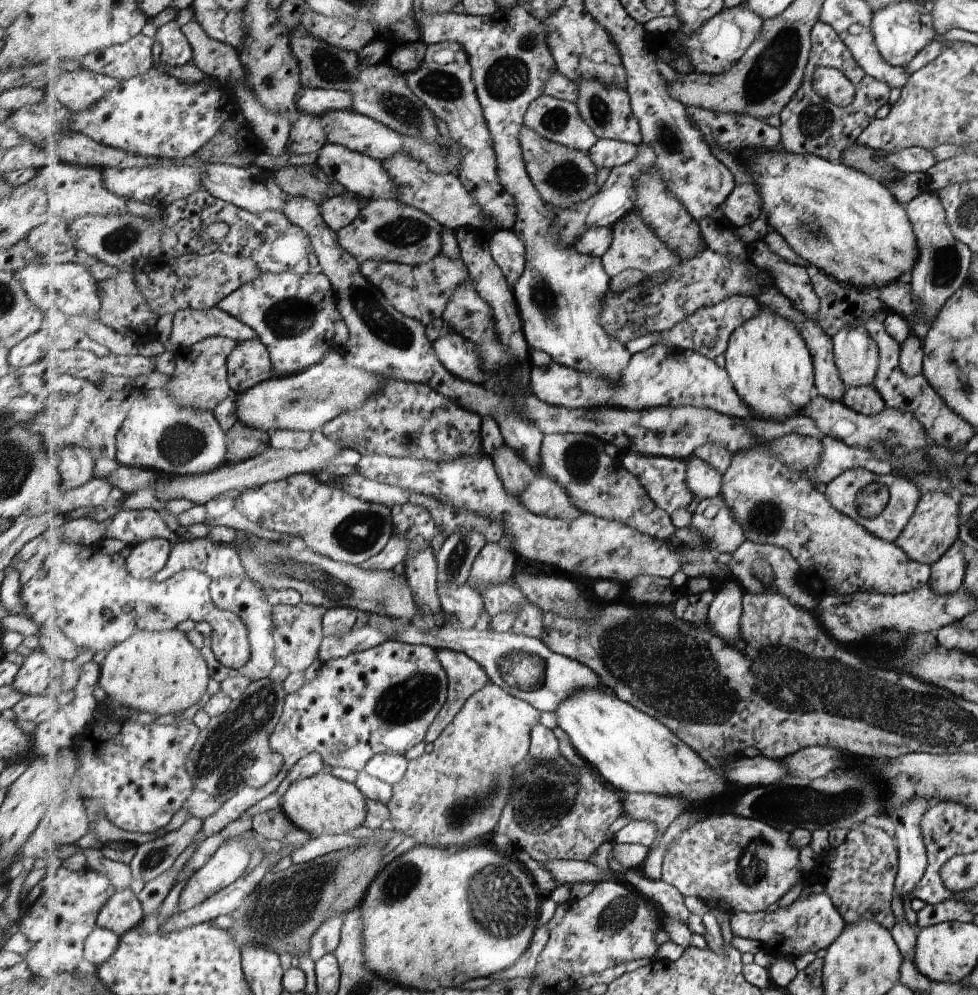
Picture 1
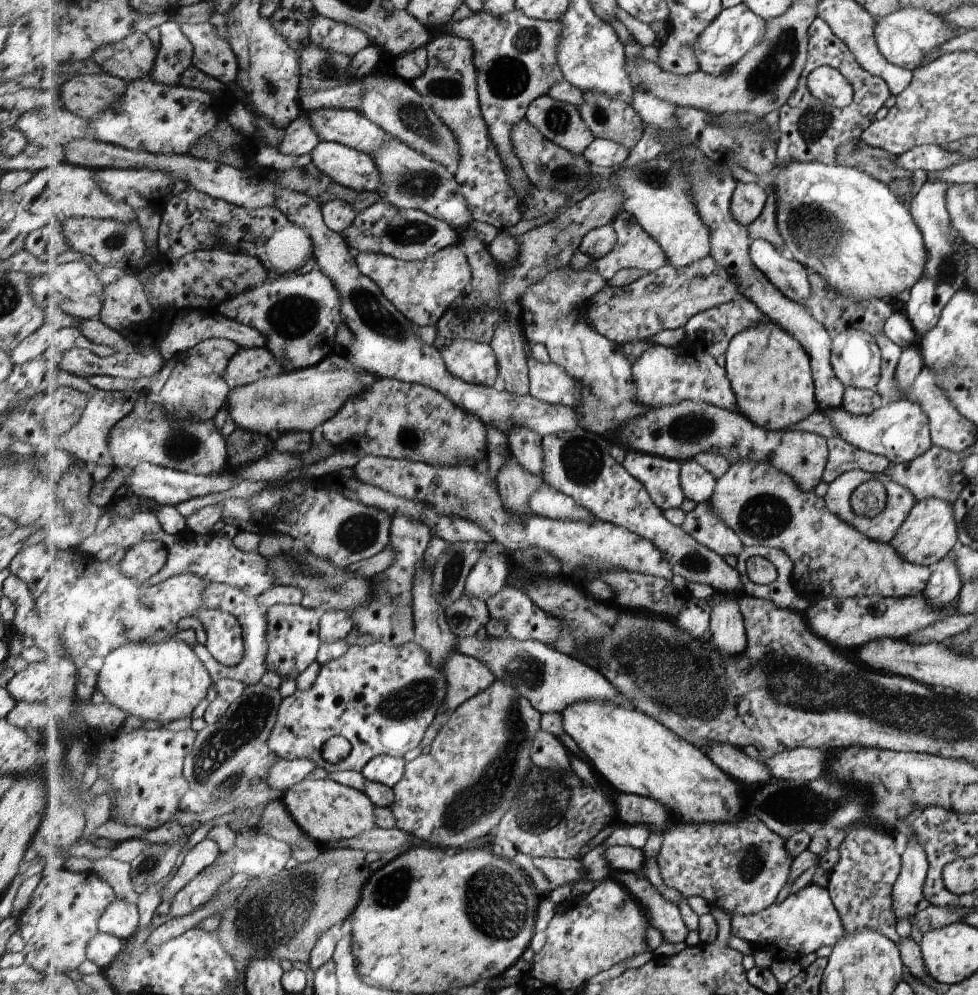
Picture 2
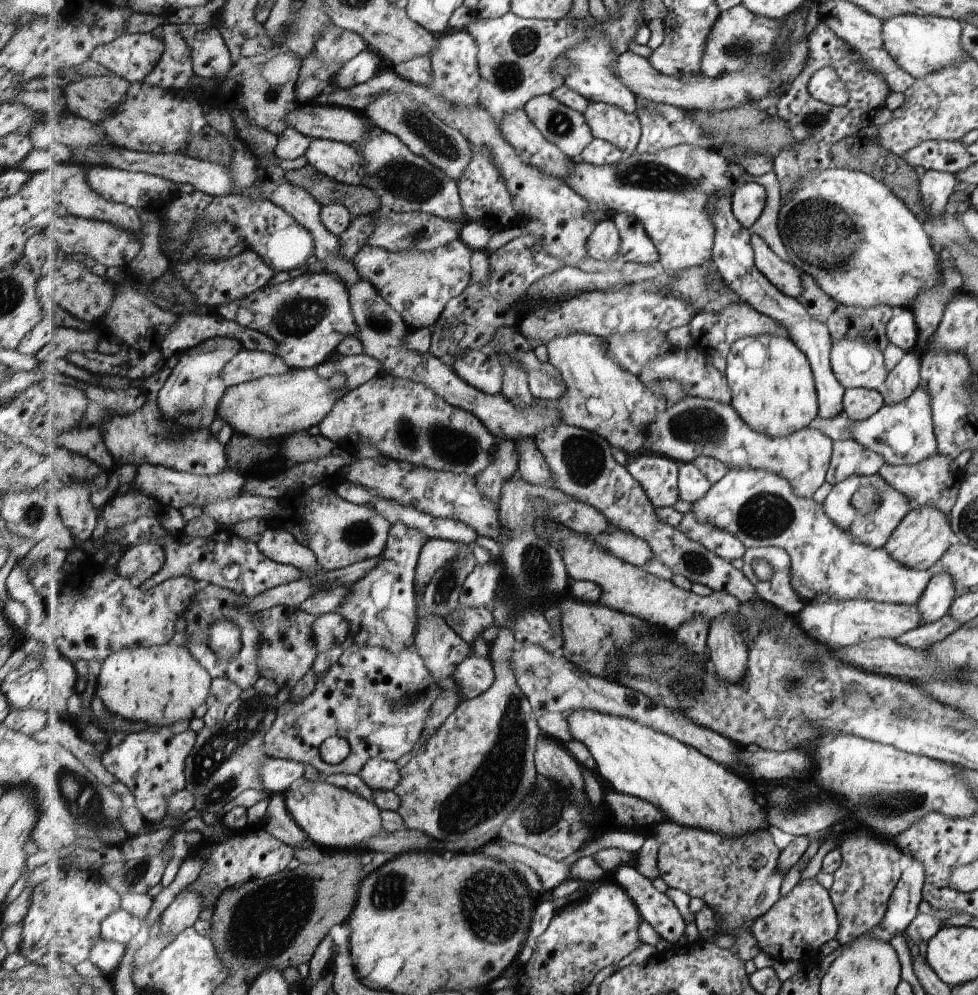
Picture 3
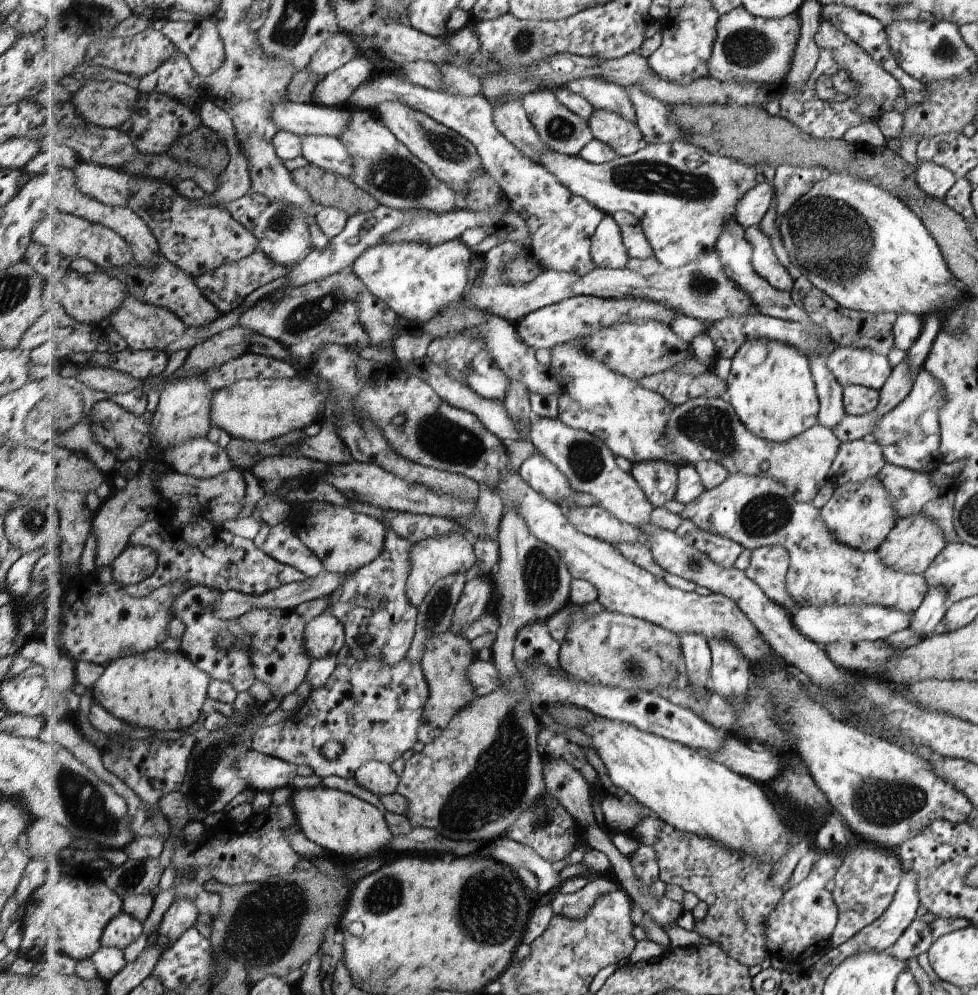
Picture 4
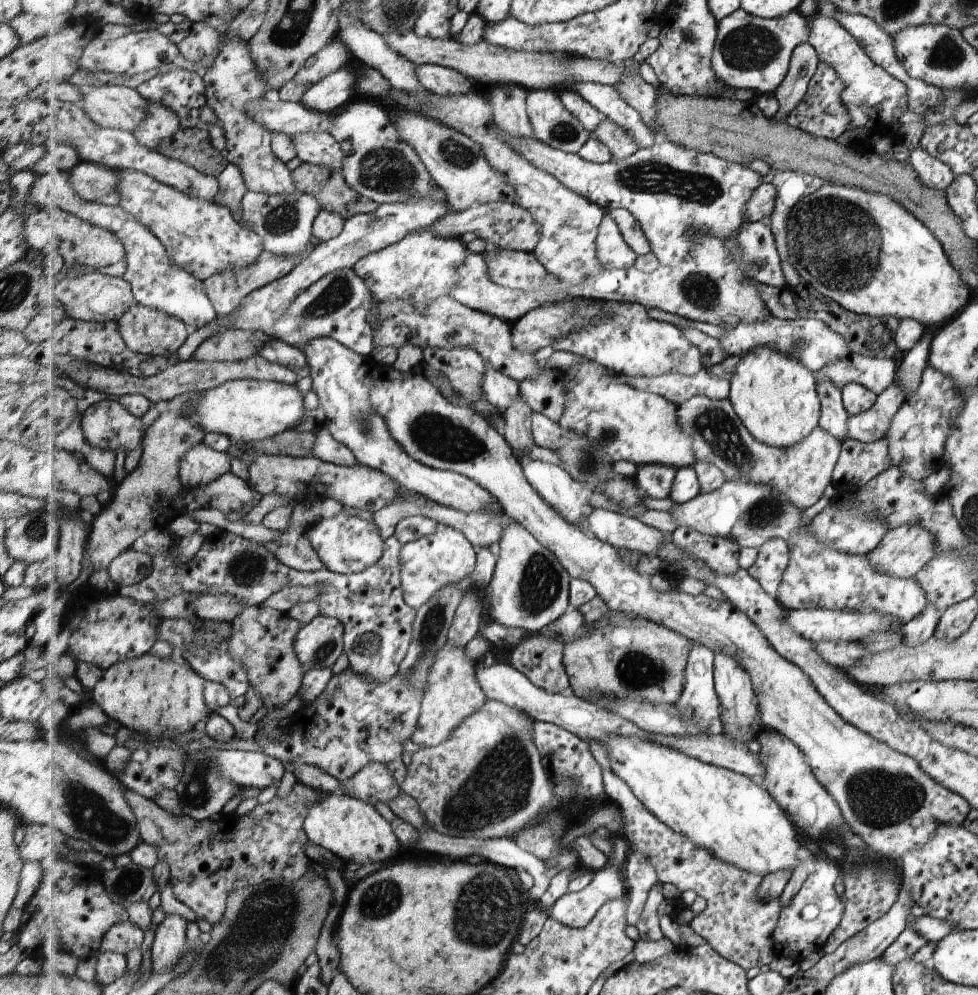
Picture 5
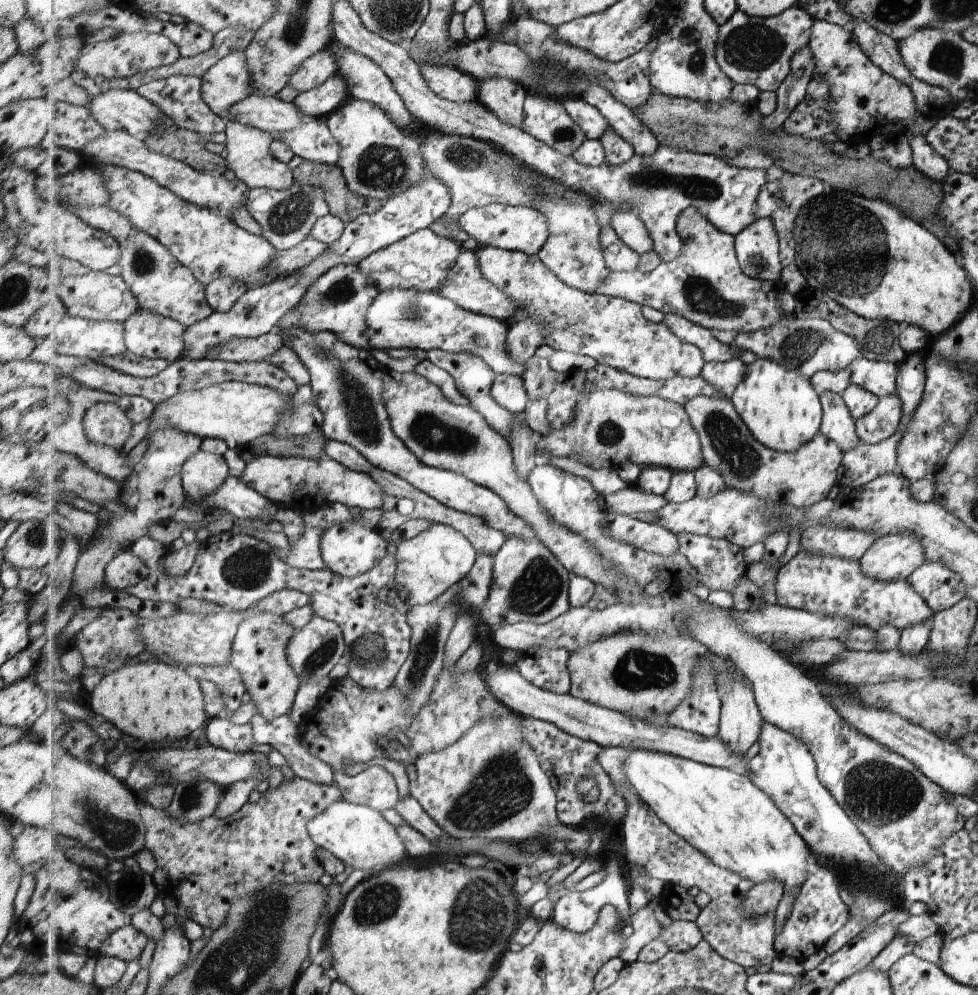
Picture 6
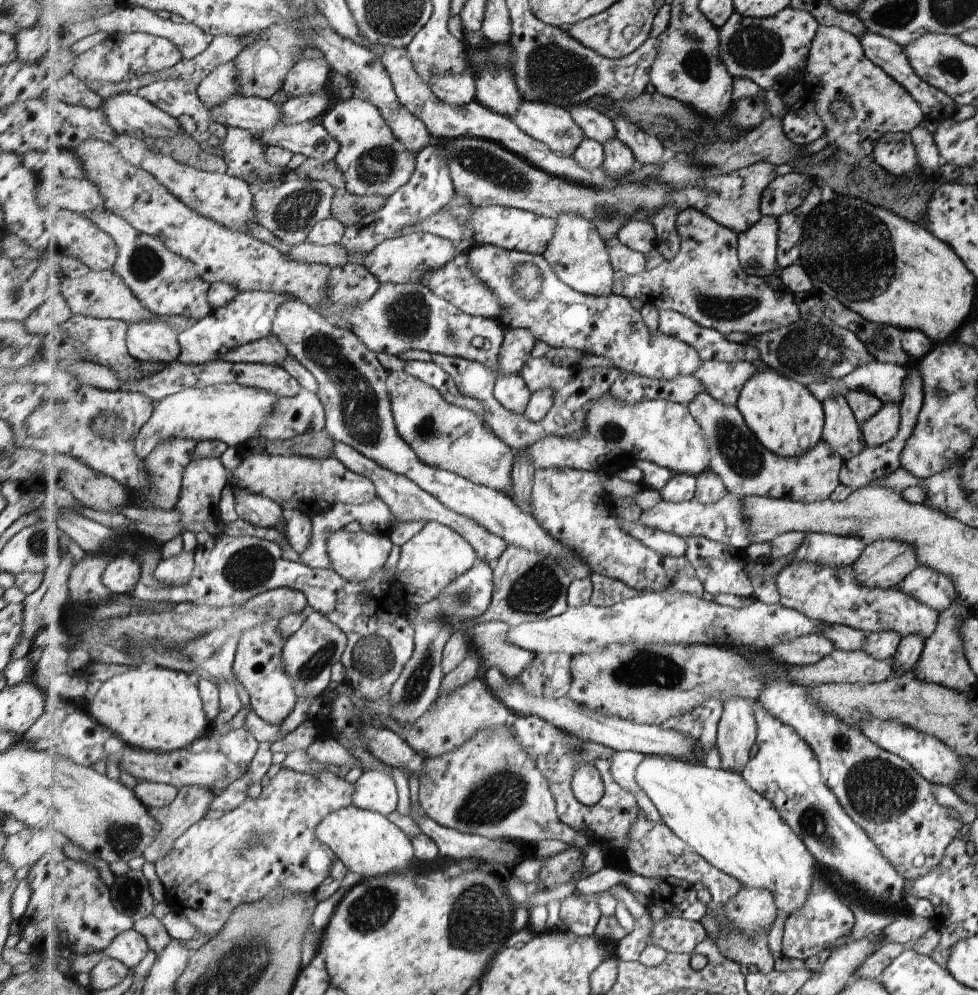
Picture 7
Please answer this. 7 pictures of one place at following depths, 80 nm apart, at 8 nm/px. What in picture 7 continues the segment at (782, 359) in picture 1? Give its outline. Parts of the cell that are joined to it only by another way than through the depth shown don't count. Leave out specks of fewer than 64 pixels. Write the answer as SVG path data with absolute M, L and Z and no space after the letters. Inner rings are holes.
M769 367L766 372L755 371L742 388L738 409L762 446L779 457L798 457L814 449L824 438L826 412L823 403L801 381L784 377Z

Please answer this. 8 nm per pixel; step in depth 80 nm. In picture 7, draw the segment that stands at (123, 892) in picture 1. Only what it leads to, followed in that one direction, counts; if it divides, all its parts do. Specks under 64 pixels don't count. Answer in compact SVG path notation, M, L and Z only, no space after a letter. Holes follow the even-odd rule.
M135 928L121 933L106 948L109 958L123 962L129 968L137 968L151 952L148 940Z

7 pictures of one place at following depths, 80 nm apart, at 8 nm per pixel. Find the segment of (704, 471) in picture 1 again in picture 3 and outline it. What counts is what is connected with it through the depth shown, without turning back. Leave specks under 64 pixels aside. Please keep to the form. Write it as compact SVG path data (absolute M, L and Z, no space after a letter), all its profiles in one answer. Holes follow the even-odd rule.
M694 462L681 464L678 481L680 500L695 504L705 497L712 486L711 480L699 470Z

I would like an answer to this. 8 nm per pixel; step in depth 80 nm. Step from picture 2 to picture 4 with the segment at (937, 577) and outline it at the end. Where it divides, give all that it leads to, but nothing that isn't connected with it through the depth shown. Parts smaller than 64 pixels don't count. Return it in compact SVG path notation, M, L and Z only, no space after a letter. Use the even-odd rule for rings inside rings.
M931 587L926 591L925 600L911 614L908 628L918 637L927 637L934 632L946 611L946 592L943 587Z

